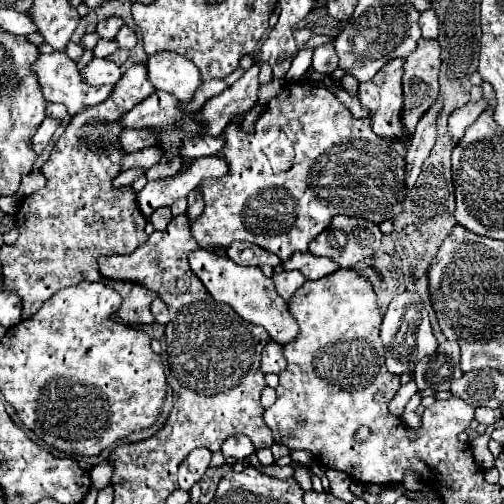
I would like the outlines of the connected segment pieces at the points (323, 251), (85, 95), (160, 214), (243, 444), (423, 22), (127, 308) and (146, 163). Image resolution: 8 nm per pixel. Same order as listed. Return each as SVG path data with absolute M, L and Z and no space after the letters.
M336 215L326 231L310 243L310 253L330 257L340 267L350 269L354 263L372 255L382 245L382 231L378 225L358 219Z
M54 51L50 55L40 55L34 63L34 71L38 75L44 99L64 103L70 115L78 113L82 107L102 103L114 91L114 87L92 87L82 83L76 63L70 61L66 53Z
M160 207L158 211L154 211L154 213L150 215L150 223L154 225L154 229L164 229L170 221L172 221L170 207Z
M234 435L224 441L222 453L224 453L224 457L234 457L240 461L240 459L246 459L248 455L254 453L254 445L244 435Z
M432 9L420 15L420 29L422 29L422 37L432 37L432 39L438 37L438 17Z
M116 281L116 283L124 283L124 303L116 313L118 321L128 325L154 323L154 317L150 313L150 303L152 299L158 299L158 293L130 281Z
M148 147L136 153L130 153L124 161L122 161L122 171L130 169L130 167L152 167L156 163L160 163L164 157L164 149L162 147Z

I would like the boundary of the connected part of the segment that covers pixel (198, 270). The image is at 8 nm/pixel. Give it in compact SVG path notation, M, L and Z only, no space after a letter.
M196 249L194 253L190 253L188 259L190 259L192 271L206 285L208 293L216 301L220 299L222 303L230 305L248 323L264 327L270 333L272 341L286 345L298 337L298 323L290 315L288 303L280 295L276 295L274 281L270 277L266 277L260 267L242 267L242 265L236 265L232 259L218 257L216 253L202 251L202 249Z

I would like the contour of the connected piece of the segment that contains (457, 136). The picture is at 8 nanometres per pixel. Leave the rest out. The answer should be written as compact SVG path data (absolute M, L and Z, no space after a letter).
M482 97L482 99L478 99L476 103L474 103L474 101L466 103L464 107L456 109L456 111L450 115L450 119L448 119L448 133L450 133L450 139L452 139L454 145L460 143L460 139L464 137L466 129L470 127L470 123L474 123L474 121L478 119L478 115L486 109L486 105L488 105L488 99Z

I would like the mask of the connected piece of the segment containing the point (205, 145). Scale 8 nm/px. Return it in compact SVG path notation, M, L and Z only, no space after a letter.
M194 137L194 139L186 139L180 145L180 157L206 157L206 155L214 155L216 151L220 151L224 145L224 139L218 137Z

